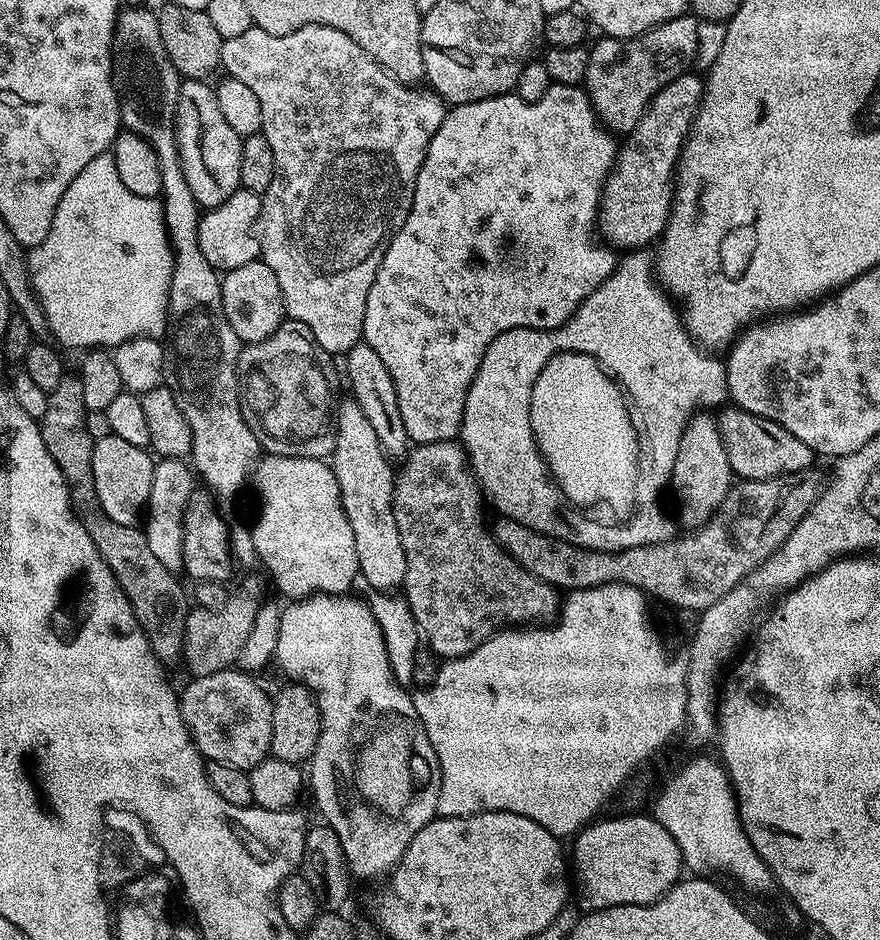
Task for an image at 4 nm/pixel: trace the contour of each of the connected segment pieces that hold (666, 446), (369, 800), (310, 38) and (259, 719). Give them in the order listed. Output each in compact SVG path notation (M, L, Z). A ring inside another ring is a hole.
M644 250L629 251L610 278L594 289L571 320L560 328L515 328L498 334L490 342L466 394L459 439L487 503L491 507L493 504L501 517L522 522L530 530L577 544L579 548L620 552L643 544L664 544L677 535L673 517L668 517L660 505L660 491L672 479L682 430L686 430L688 419L701 406L723 405L729 399L725 361L715 360L715 355L702 350L692 339L673 297L660 287L654 275L653 257L648 254ZM560 352L593 356L622 386L627 399L634 406L636 403L634 416L643 436L646 463L640 469L636 488L636 524L622 530L596 518L587 520L587 515L562 502L556 481L546 475L544 456L530 426L530 394L546 362Z
M317 594L315 596L306 596L303 600L298 600L289 603L287 607L283 609L280 613L280 625L278 626L278 646L276 647L276 655L274 657L275 663L278 665L280 663L280 668L282 671L288 675L287 679L289 681L295 682L297 684L303 684L309 692L312 693L318 710L320 711L320 737L316 743L316 749L312 755L310 763L306 768L306 780L310 785L310 792L312 788L312 796L316 799L316 808L321 812L323 823L327 824L328 827L334 830L334 834L338 834L338 842L342 842L342 854L346 854L346 862L348 863L348 871L352 873L353 877L357 881L360 880L376 880L381 876L381 878L387 877L391 873L392 869L396 867L396 863L402 858L402 854L406 854L406 846L410 846L410 842L414 838L414 834L418 834L418 830L422 830L422 826L426 826L431 820L437 819L438 816L438 798L440 797L440 763L438 758L434 754L434 746L430 742L430 738L426 733L424 733L424 727L420 725L420 718L416 715L416 705L414 703L413 697L411 695L407 696L405 685L400 684L395 678L394 674L390 670L390 660L386 658L386 644L382 638L382 630L378 626L378 622L374 618L372 613L372 607L368 605L367 599L361 598L361 600L355 600L355 595L345 594L343 596L326 596L323 594Z
M307 24L305 28L294 30L290 34L282 34L275 36L274 34L266 34L266 30L253 26L250 30L246 30L246 34L238 34L238 38L230 38L224 41L222 46L222 54L220 55L220 68L223 69L231 79L238 82L246 82L246 86L250 86L251 92L258 98L258 103L262 105L262 126L260 132L266 138L266 142L270 142L270 150L274 150L274 178L270 182L270 186L265 190L260 201L260 222L258 225L258 235L260 237L260 256L266 266L270 266L270 270L274 270L274 278L278 278L278 287L282 289L282 298L284 299L284 311L287 319L302 322L302 326L310 326L310 334L314 334L314 338L318 342L318 346L322 346L329 354L346 354L356 344L361 343L364 334L364 319L366 318L366 298L370 294L370 286L374 286L374 274L378 270L378 266L382 262L382 258L386 254L386 250L390 246L390 242L394 238L396 231L402 226L402 222L406 222L406 218L410 214L410 206L414 202L414 190L418 182L418 170L422 170L422 162L426 158L426 150L430 146L430 138L434 138L434 134L438 130L438 126L442 126L444 121L444 113L446 111L445 101L441 100L435 92L421 89L416 86L407 84L399 84L396 79L388 72L380 67L379 62L374 58L370 58L370 54L366 54L366 50L362 50L362 46L358 46L358 42L354 42L354 38L350 38L346 34L342 34L342 30L334 30L330 26L322 26L321 24Z
M233 666L209 676L189 679L179 693L180 713L205 761L251 770L269 759L272 737L272 700L249 673Z

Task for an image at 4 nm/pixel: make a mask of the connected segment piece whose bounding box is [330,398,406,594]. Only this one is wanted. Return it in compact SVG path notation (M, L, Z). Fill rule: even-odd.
M354 399L339 401L336 445L330 463L340 487L340 504L350 522L350 530L354 530L354 550L358 554L362 580L380 594L388 594L391 588L399 589L406 578L406 554L392 513L394 470L388 466L390 460L384 455L378 434L374 434L366 414L362 414L362 406Z

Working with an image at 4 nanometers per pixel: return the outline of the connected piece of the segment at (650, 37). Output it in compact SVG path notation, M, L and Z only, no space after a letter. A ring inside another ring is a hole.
M685 14L629 40L600 38L596 45L591 45L582 87L597 118L609 132L632 132L660 89L695 65L700 23L695 15Z

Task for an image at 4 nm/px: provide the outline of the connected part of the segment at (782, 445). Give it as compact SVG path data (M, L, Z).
M735 406L725 407L724 410L725 412L719 413L718 416L722 442L726 446L726 454L730 458L732 471L740 480L765 480L791 472L803 472L813 467L814 454L810 450L810 446L806 446L806 442L798 442L798 438L794 438L794 434L790 434L790 430L778 426L778 422L770 422L770 418L758 418Z

